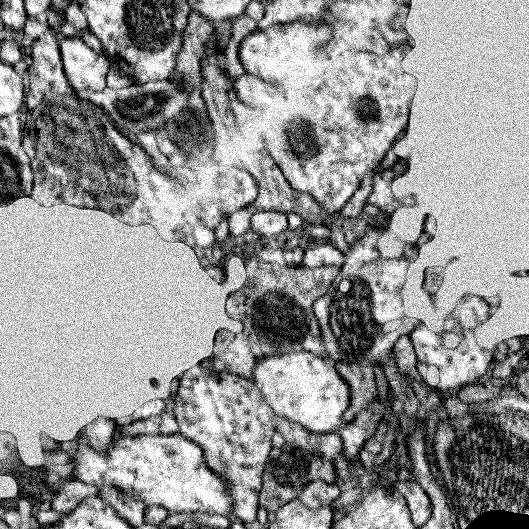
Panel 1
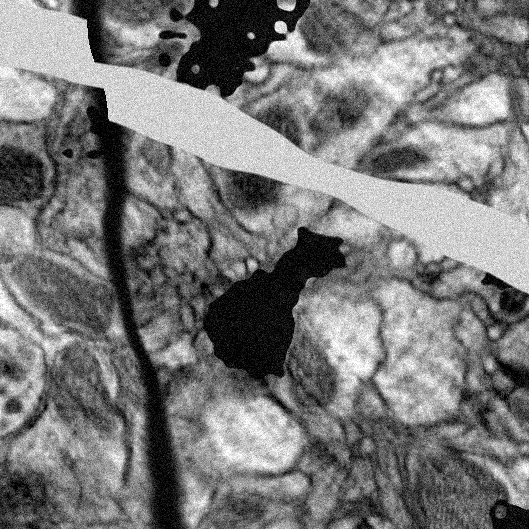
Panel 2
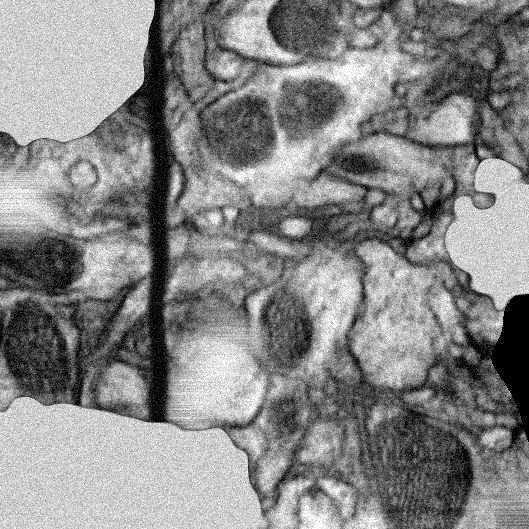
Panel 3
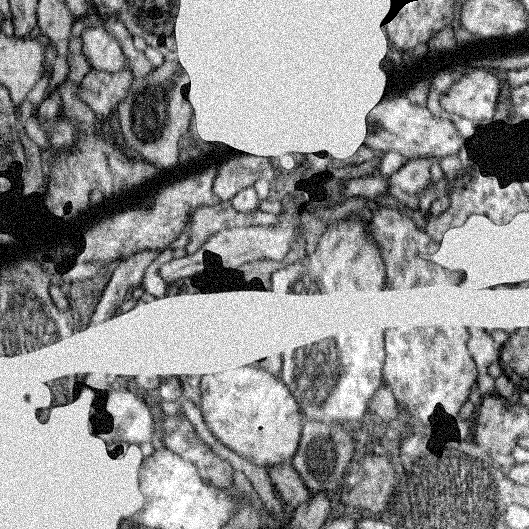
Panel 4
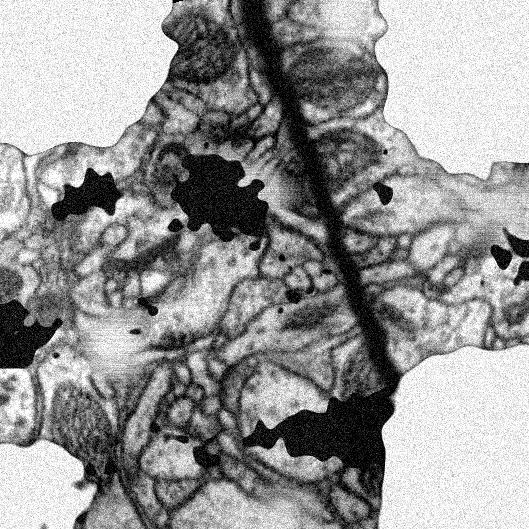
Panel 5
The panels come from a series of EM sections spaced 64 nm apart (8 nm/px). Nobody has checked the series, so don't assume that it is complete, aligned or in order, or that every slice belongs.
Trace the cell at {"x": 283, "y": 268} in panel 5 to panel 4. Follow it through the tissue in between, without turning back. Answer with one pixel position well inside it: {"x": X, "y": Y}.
{"x": 239, "y": 168}

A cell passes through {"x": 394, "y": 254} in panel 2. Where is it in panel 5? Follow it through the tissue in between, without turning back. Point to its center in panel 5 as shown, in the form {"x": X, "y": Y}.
{"x": 429, "y": 246}

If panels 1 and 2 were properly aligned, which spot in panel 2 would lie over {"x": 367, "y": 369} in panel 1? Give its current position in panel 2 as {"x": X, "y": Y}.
{"x": 330, "y": 410}

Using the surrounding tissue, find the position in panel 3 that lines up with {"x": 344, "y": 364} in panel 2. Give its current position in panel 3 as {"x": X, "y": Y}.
{"x": 325, "y": 313}

